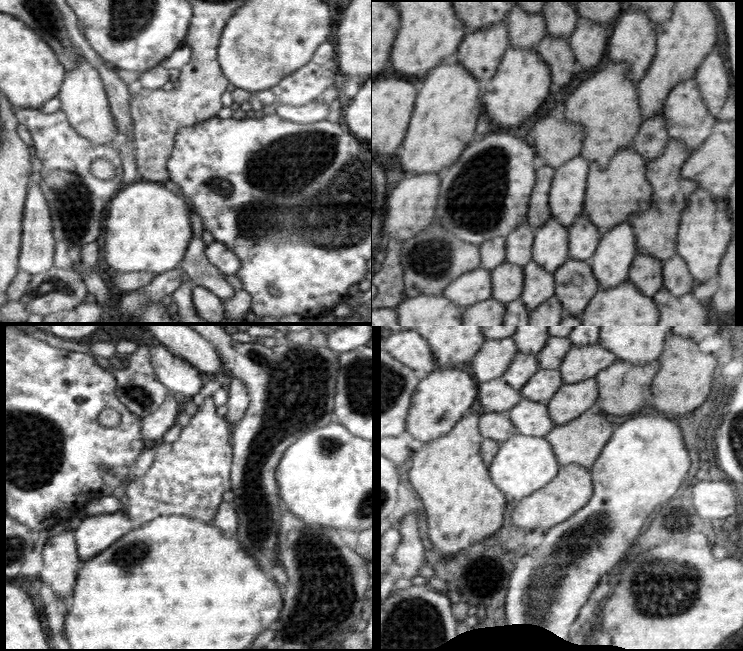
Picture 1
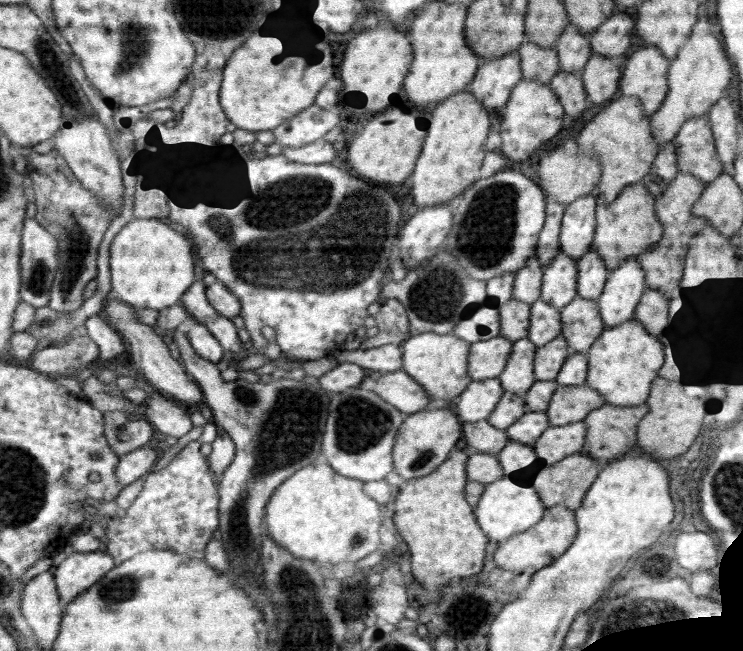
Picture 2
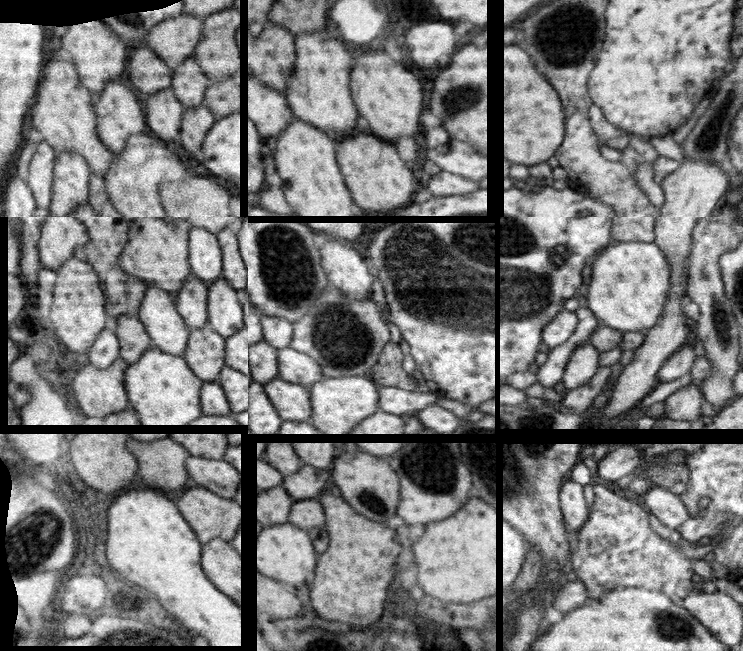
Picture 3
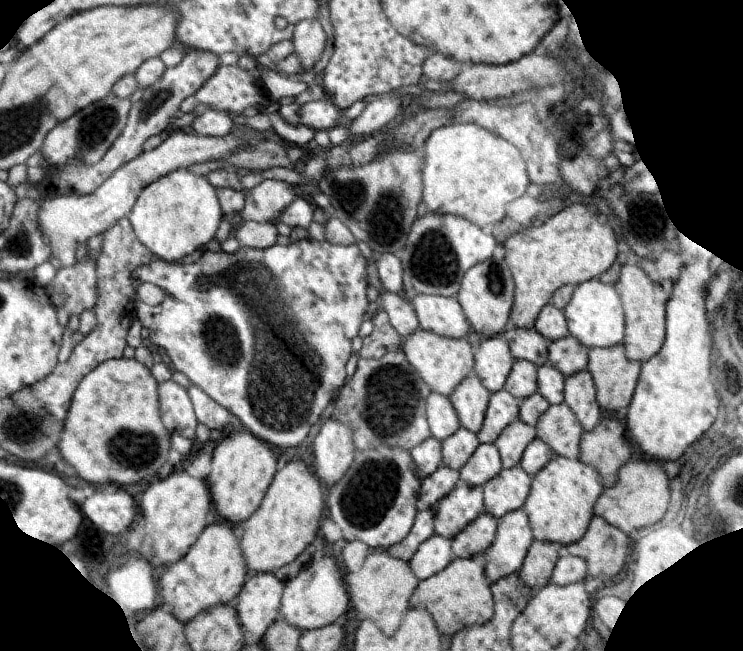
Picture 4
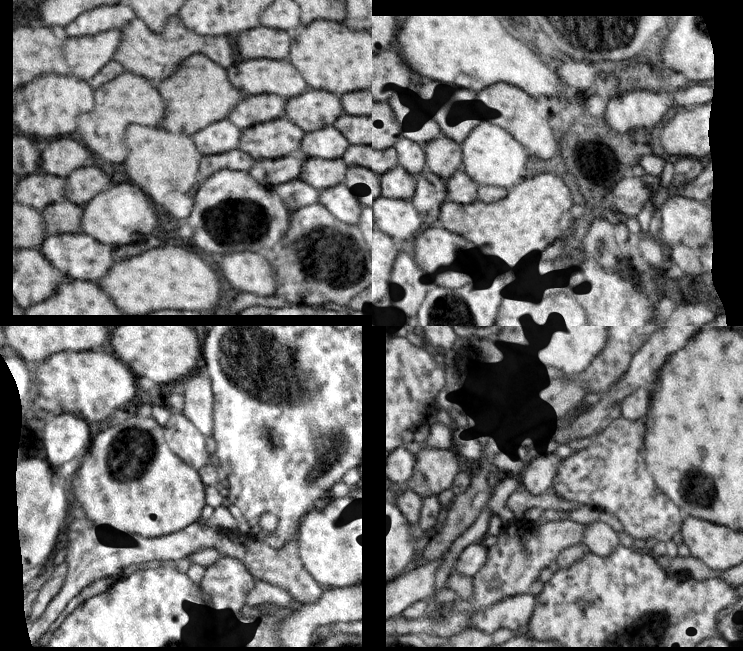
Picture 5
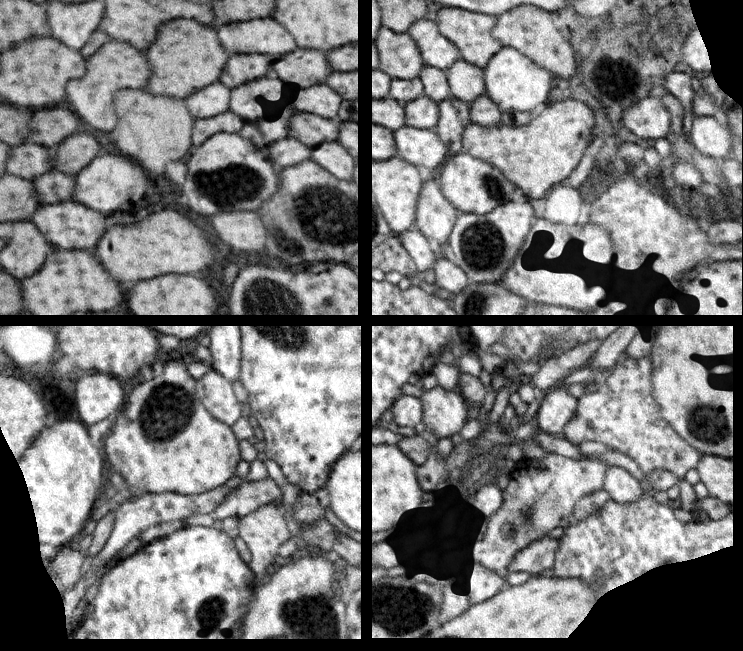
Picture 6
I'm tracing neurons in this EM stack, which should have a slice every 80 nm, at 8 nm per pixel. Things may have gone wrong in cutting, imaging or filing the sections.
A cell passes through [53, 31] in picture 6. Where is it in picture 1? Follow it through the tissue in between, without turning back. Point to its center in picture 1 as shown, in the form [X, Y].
[686, 116]

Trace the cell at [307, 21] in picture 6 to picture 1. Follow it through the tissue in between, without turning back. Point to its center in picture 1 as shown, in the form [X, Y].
[620, 323]

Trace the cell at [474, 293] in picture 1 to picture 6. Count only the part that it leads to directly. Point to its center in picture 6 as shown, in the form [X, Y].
[331, 154]

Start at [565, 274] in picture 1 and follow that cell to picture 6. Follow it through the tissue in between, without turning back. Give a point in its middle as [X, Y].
[303, 67]

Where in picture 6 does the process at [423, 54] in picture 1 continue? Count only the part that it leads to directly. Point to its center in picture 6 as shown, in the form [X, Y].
[68, 281]

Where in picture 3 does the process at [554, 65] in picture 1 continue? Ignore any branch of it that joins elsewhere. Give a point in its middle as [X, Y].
[195, 121]

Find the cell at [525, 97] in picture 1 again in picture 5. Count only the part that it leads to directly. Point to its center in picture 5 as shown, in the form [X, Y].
[120, 215]

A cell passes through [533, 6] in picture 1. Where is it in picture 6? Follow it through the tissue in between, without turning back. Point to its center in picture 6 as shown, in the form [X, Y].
[13, 197]

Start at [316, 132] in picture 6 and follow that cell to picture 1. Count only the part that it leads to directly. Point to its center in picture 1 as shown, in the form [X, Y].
[508, 286]

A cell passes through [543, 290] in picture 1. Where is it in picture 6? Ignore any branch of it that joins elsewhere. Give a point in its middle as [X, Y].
[321, 98]

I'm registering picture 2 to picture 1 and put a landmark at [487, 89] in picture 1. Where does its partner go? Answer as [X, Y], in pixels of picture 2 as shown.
[496, 130]

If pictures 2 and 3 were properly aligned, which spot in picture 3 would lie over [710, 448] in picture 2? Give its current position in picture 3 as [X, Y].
[68, 490]

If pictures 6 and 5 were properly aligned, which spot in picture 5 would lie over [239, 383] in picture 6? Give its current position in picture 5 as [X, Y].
[207, 429]

